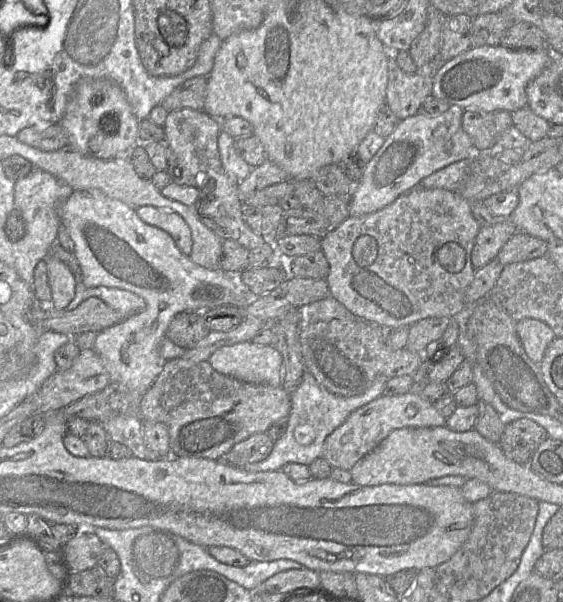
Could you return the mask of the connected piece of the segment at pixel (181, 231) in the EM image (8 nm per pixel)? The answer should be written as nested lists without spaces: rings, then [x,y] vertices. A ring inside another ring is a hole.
[[[151,205],[136,208],[136,213],[145,223],[166,231],[184,255],[191,253],[191,230],[178,213]]]

